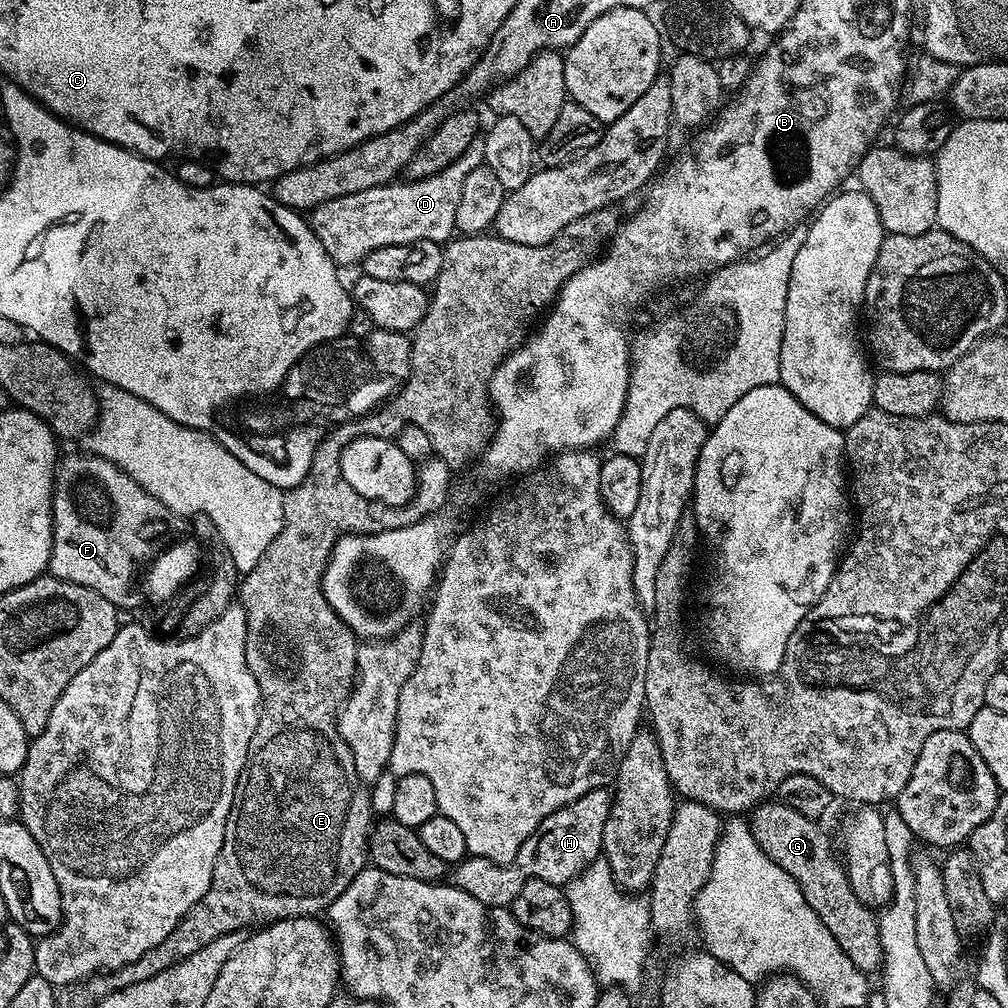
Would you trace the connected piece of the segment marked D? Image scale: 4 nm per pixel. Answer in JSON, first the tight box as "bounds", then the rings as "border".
{"bounds":[310,138,484,261],"border":[[[477,138],[466,146],[454,163],[446,166],[446,170],[427,176],[425,180],[384,184],[358,194],[346,194],[311,209],[310,223],[314,234],[334,261],[339,261],[340,256],[359,257],[365,252],[373,252],[381,244],[411,244],[421,234],[440,238],[443,232],[453,231],[458,198],[462,198],[462,182],[466,182],[466,174],[482,163],[484,141]]]}

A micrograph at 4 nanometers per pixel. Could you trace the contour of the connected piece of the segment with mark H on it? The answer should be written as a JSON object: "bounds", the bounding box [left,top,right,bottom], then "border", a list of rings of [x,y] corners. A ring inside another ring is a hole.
{"bounds":[450,787,612,908],"border":[[[607,787],[590,790],[582,798],[554,810],[540,823],[538,830],[522,842],[511,864],[495,864],[486,858],[468,856],[450,872],[450,883],[458,890],[466,890],[470,898],[478,898],[487,908],[508,908],[518,898],[518,890],[528,880],[541,880],[567,886],[586,866],[593,864],[604,846],[606,818],[610,814],[612,792]]]}

